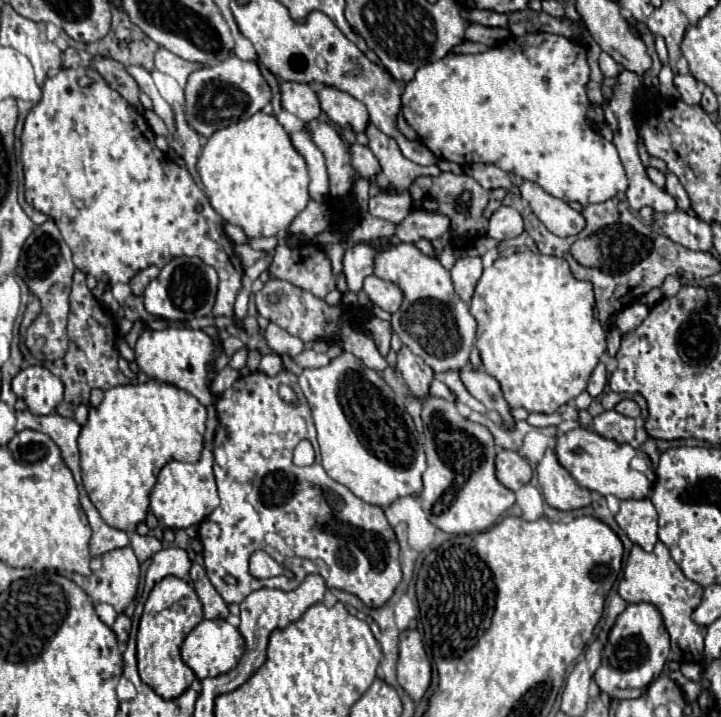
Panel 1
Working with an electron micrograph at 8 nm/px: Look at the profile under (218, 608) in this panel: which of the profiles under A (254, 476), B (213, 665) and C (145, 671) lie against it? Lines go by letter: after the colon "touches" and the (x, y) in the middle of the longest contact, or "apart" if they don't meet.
A: touches (214, 587)
B: touches (216, 618)
C: touches (198, 597)

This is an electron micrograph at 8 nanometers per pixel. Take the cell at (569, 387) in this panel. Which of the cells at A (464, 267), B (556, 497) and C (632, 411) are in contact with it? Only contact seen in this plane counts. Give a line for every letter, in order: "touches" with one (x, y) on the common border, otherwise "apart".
A: touches (475, 286)
B: apart
C: apart

